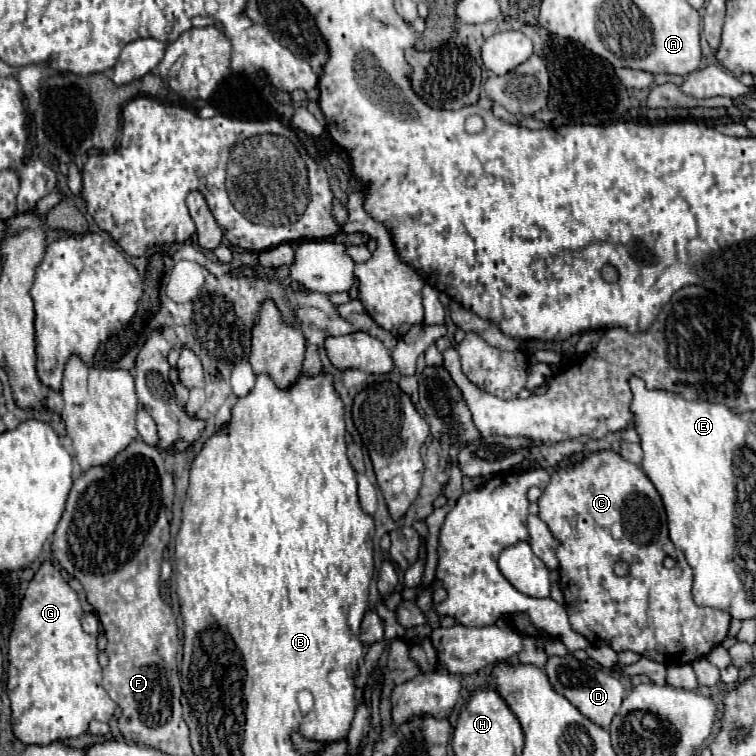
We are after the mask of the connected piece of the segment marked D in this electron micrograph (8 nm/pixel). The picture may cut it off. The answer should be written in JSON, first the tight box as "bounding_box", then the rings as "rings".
{"bounding_box":[545,656,625,730],"rings":[[[551,656],[545,664],[545,672],[547,672],[547,678],[549,678],[555,692],[565,696],[591,722],[595,722],[597,726],[609,730],[609,724],[611,724],[613,716],[619,712],[621,702],[623,702],[623,694],[625,694],[623,684],[615,676],[603,672],[601,668],[595,670],[591,666],[585,666],[583,662],[573,660],[569,656],[565,656],[565,658]]]}

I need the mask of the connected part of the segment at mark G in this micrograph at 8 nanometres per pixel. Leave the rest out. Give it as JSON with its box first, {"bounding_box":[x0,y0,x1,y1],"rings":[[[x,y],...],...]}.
{"bounding_box":[7,562,117,744],"rings":[[[43,562],[39,572],[27,586],[27,592],[21,600],[21,612],[15,620],[11,638],[9,638],[9,670],[7,670],[7,694],[13,710],[13,734],[23,744],[51,744],[57,740],[77,738],[87,732],[89,722],[101,720],[109,722],[115,714],[117,704],[101,686],[101,666],[97,662],[97,638],[89,636],[81,628],[81,602],[77,594],[63,580],[59,570],[51,562]]]}

